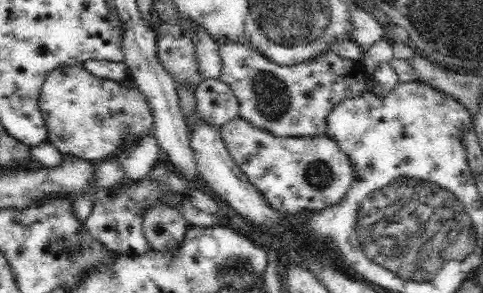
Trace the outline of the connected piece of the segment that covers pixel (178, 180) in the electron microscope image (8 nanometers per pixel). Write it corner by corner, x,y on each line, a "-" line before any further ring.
155,164
147,177
137,180
135,183
114,188
111,195
99,197
92,206
92,212
83,221
85,229
97,240
99,240
111,252
119,255
136,256
144,255
149,249
147,236
143,232
143,213
145,207
155,203
167,203
167,196
161,194
159,185
166,185
168,189
187,197
188,191
193,188
181,174
175,170
171,171
167,165

